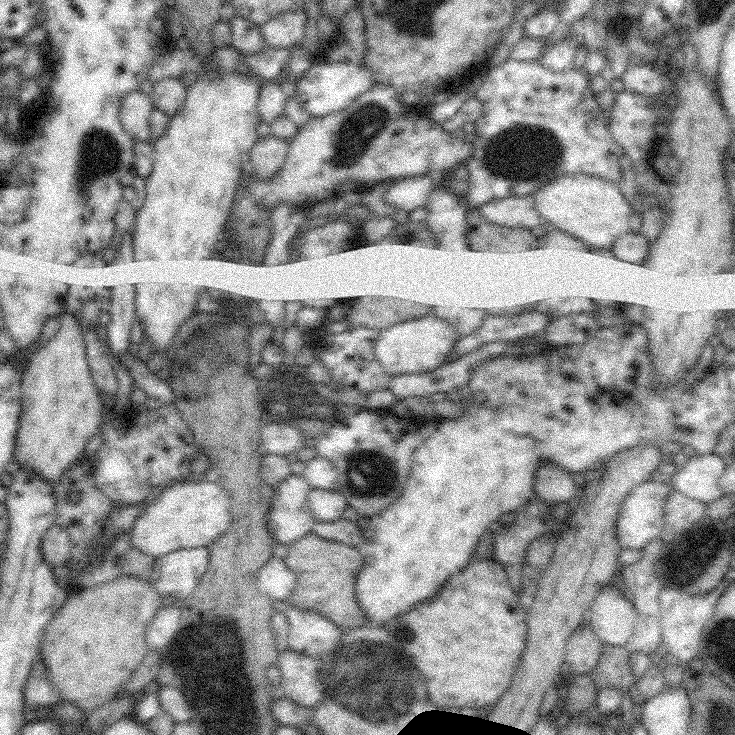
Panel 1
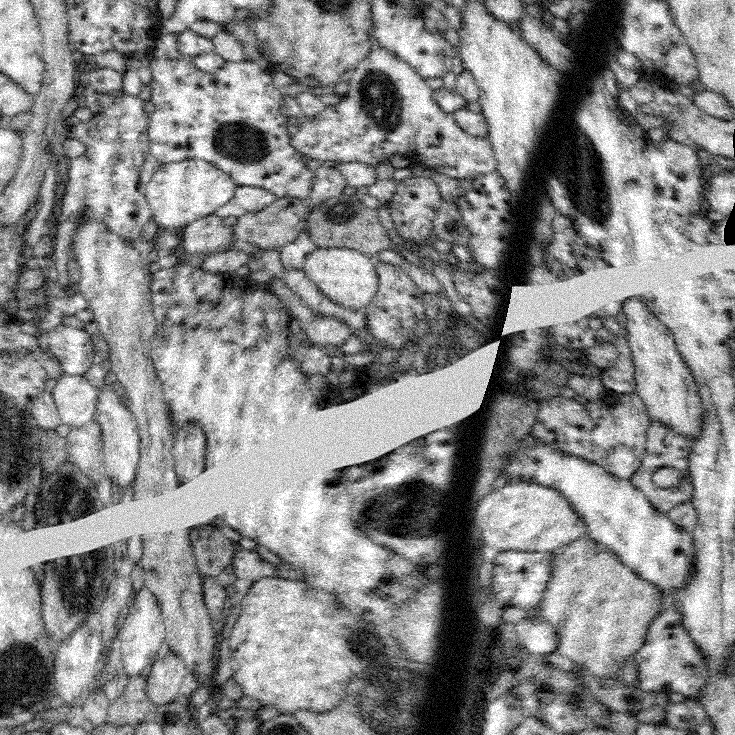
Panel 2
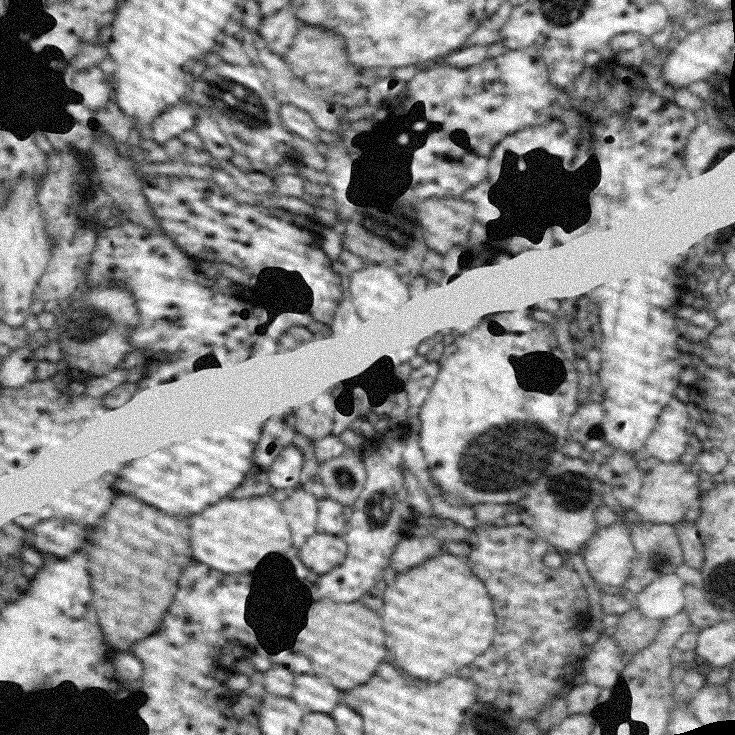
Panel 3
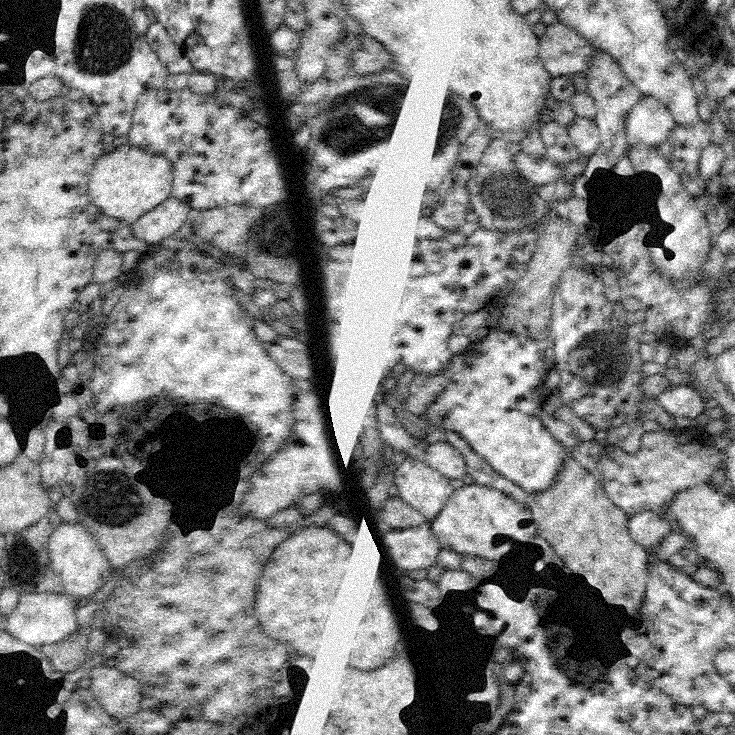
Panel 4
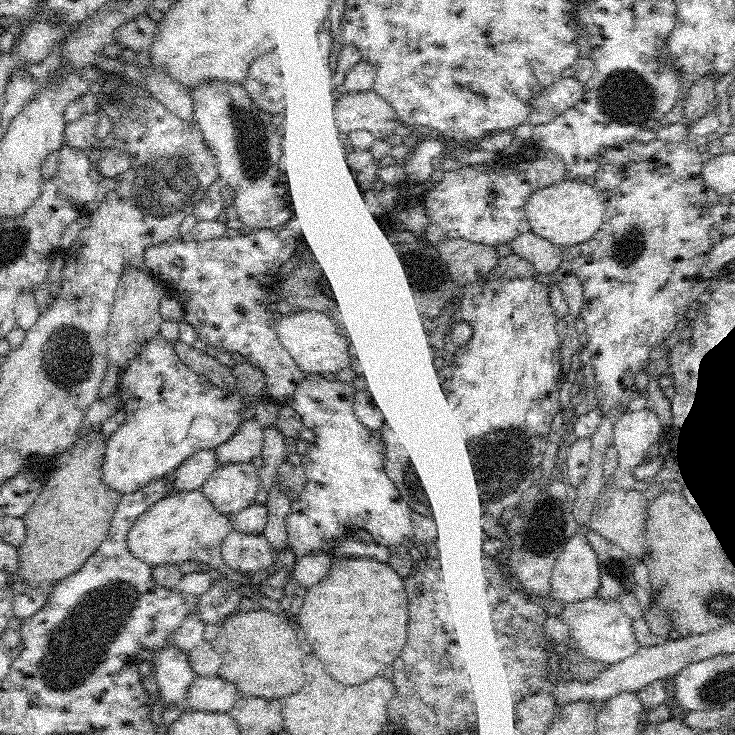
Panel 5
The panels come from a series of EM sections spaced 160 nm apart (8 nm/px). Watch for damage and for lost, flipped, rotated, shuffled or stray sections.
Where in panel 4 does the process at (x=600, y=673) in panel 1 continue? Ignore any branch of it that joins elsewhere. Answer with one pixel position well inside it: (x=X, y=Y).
(x=67, y=656)

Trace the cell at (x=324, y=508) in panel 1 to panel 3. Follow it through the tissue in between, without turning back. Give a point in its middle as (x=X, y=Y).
(x=320, y=553)

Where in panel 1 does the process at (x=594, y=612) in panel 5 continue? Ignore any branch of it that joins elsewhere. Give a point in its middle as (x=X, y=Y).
(x=685, y=615)

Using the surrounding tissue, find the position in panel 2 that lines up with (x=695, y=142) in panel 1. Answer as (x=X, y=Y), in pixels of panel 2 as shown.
(x=77, y=134)

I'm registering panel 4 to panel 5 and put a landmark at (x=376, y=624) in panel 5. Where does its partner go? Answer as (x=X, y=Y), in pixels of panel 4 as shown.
(x=303, y=596)

